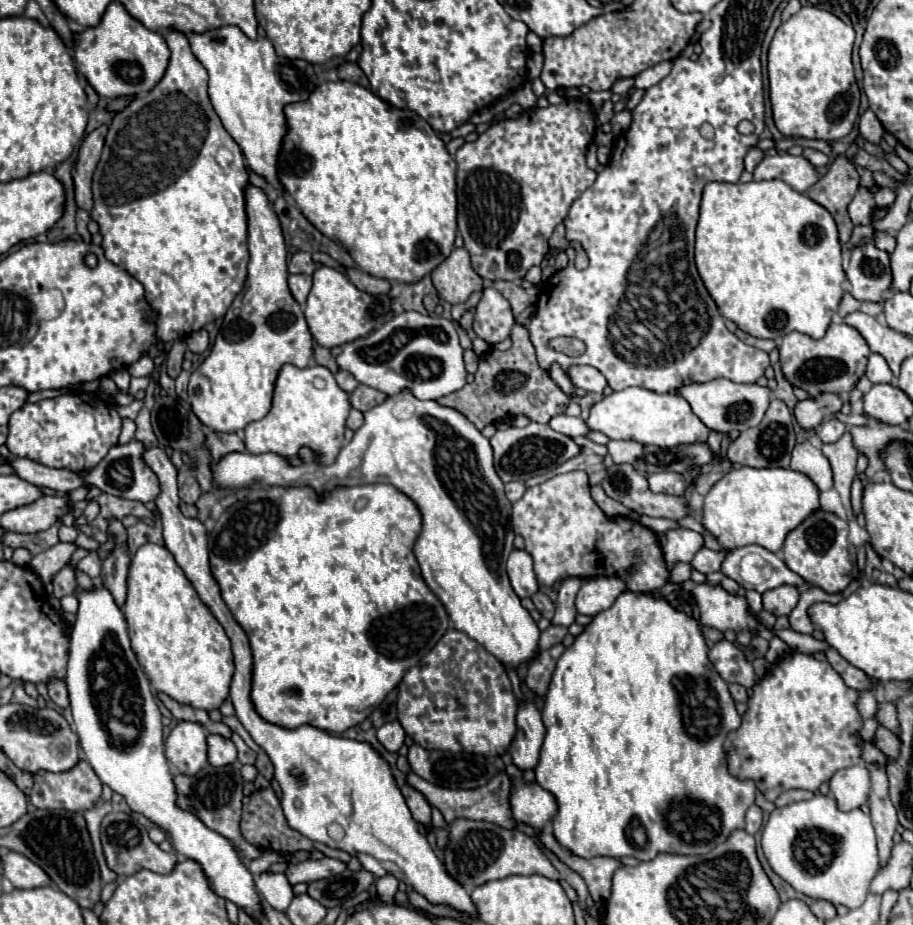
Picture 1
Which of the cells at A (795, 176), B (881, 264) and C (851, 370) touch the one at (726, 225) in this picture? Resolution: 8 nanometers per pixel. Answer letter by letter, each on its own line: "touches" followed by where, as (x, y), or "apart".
A: touches (783, 181)
B: touches (845, 273)
C: touches (805, 334)

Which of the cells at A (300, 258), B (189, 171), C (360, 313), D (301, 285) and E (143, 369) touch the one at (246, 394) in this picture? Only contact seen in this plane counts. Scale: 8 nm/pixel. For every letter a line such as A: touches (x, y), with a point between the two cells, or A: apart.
A: touches (286, 265)
B: touches (247, 247)
C: touches (307, 324)
D: touches (291, 293)
E: apart

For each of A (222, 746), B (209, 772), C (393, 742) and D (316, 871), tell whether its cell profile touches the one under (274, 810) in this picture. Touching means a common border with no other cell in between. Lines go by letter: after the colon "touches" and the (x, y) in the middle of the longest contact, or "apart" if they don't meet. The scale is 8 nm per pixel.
A: apart
B: touches (242, 833)
C: apart
D: touches (337, 859)

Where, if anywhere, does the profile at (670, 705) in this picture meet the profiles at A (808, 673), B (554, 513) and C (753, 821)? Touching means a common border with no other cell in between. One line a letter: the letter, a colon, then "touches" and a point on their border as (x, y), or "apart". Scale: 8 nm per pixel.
A: touches (726, 759)
B: touches (636, 591)
C: touches (745, 813)

